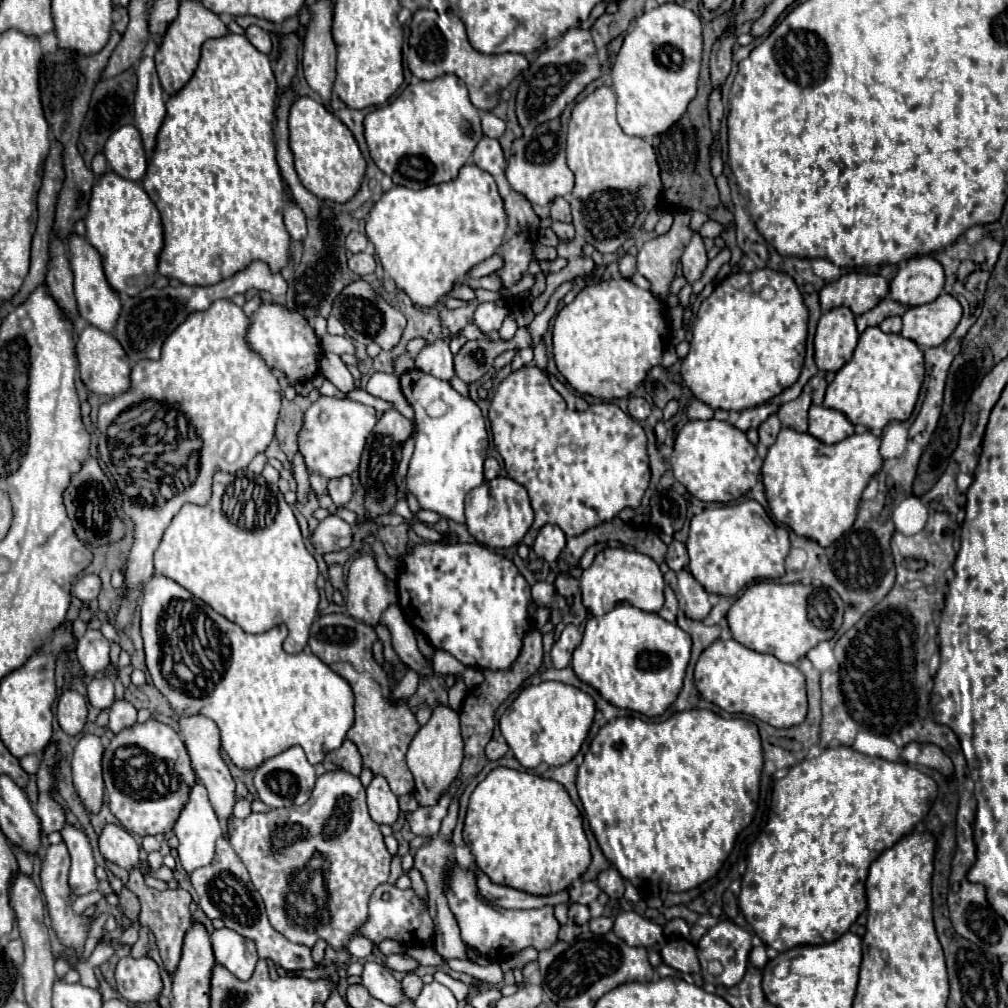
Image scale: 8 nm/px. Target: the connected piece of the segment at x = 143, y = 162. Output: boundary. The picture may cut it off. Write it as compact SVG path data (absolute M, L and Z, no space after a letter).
M123 125L105 143L103 149L111 169L131 181L139 181L147 169L147 155L141 133L135 125Z

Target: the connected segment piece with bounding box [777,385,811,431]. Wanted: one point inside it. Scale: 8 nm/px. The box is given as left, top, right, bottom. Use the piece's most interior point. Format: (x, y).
(793, 414)

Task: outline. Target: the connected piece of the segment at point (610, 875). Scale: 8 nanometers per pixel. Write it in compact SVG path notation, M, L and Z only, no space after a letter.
M613 865L597 875L597 883L611 897L611 901L617 901L623 897L623 889L625 889L623 877L619 875L619 871Z

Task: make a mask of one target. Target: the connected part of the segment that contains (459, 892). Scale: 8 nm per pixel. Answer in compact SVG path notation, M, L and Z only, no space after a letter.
M455 865L451 869L443 891L447 897L449 909L455 915L457 925L461 929L463 943L469 949L475 949L477 953L481 953L483 957L489 957L491 961L505 961L529 945L541 951L553 945L553 941L557 941L559 923L553 915L553 907L541 907L541 909L529 909L529 911L495 907L493 903L481 897L473 871L463 869L461 865Z

